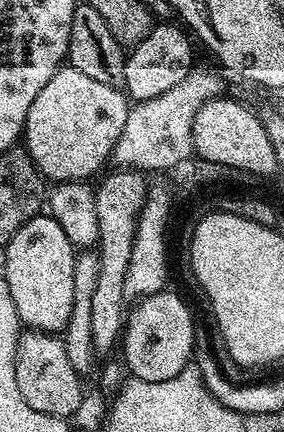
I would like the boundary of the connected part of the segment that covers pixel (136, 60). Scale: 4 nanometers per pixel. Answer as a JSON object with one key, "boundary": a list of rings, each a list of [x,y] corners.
{"boundary":[[[170,21],[159,22],[150,30],[148,37],[144,37],[144,41],[129,48],[124,65],[124,91],[131,100],[143,103],[152,97],[160,97],[160,93],[168,93],[168,89],[180,85],[180,81],[184,81],[195,66],[195,44],[191,36],[181,26],[173,27],[166,22]]]}

